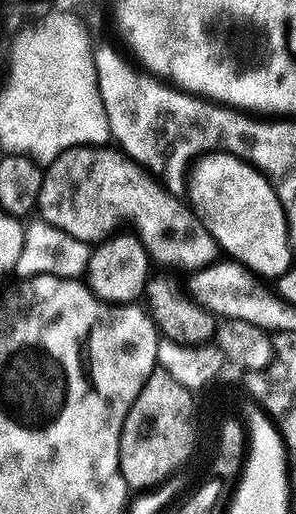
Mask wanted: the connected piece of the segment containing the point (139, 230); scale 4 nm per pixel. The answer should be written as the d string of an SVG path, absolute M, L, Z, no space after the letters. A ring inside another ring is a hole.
M107 144L69 148L47 164L41 180L37 214L53 228L61 228L61 232L67 232L69 236L88 244L102 242L116 233L122 227L119 226L122 222L131 222L130 229L141 240L152 263L160 262L161 265L172 266L175 270L200 270L203 266L210 266L221 254L217 240L209 236L194 210L178 195L168 194L158 178L148 174L122 150Z

